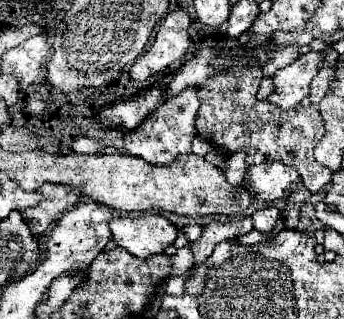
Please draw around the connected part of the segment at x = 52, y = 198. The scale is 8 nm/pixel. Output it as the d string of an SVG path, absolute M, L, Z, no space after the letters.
M46 182L44 186L40 186L38 192L44 192L46 200L40 202L36 208L28 208L22 212L34 236L46 234L46 230L50 230L50 226L58 222L64 212L70 210L70 206L76 206L82 200L82 192L78 188L68 188L52 182Z

